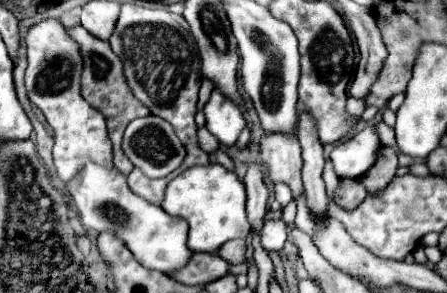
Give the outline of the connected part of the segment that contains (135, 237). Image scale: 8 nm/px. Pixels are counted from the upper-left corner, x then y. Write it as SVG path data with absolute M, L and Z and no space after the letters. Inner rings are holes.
M88 161L74 179L68 181L68 191L74 199L74 205L78 209L80 221L84 227L94 229L98 233L112 231L116 237L120 237L136 261L144 265L146 269L156 269L162 273L170 273L176 269L182 269L188 263L188 257L192 251L188 249L188 223L180 217L168 215L162 207L148 203L140 195L132 193L128 187L126 175L118 173L118 169L106 169L102 165L96 165Z

